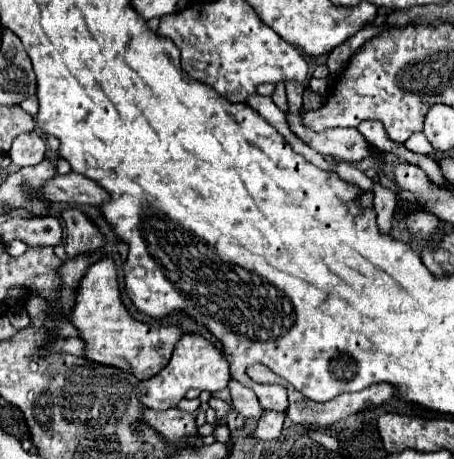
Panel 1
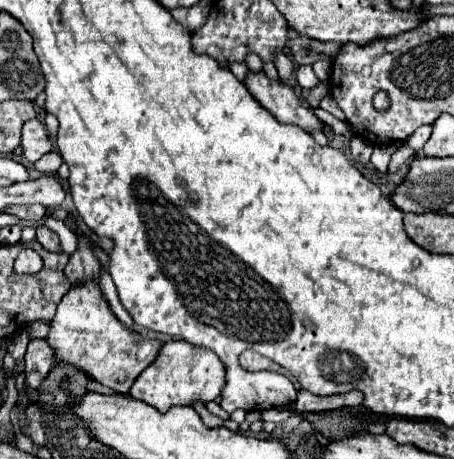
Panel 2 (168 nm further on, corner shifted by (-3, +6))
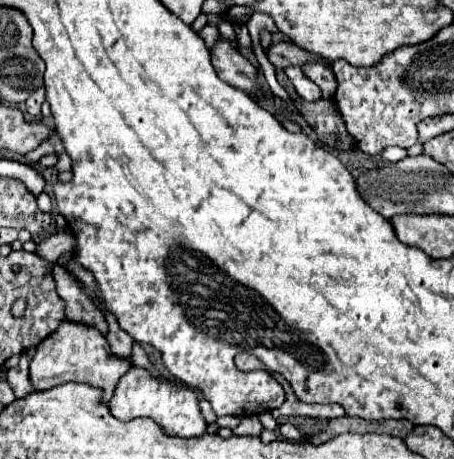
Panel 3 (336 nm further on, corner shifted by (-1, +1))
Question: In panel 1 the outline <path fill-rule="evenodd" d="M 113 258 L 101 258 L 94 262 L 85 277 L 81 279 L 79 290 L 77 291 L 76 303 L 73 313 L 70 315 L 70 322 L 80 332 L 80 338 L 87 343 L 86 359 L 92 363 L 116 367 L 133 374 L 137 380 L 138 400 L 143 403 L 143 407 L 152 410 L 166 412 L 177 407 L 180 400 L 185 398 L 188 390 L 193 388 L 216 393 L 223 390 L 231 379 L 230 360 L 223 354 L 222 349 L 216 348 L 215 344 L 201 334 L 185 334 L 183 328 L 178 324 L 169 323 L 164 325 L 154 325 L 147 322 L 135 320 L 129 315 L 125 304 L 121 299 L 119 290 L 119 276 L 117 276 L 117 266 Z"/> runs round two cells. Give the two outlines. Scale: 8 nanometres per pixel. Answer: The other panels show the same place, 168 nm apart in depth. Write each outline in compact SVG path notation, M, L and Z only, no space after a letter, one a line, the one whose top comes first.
M106 257L94 262L87 269L77 291L70 322L78 328L80 338L87 343L86 359L94 364L101 363L126 370L137 380L149 380L160 374L169 363L173 349L183 335L183 328L176 323L155 326L130 316L121 299L115 265L113 258Z
M183 333L181 339L177 341L175 349L173 349L169 363L161 370L161 373L153 376L153 378L149 378L149 380L139 382L137 385L137 396L138 400L143 403L143 407L166 412L169 409L177 407L180 400L185 398L188 390L196 388L201 391L205 390L210 393L216 393L226 388L230 379L230 360L226 357L226 354L223 354L222 349L216 348L211 340L208 340L206 337L204 338L201 334Z

